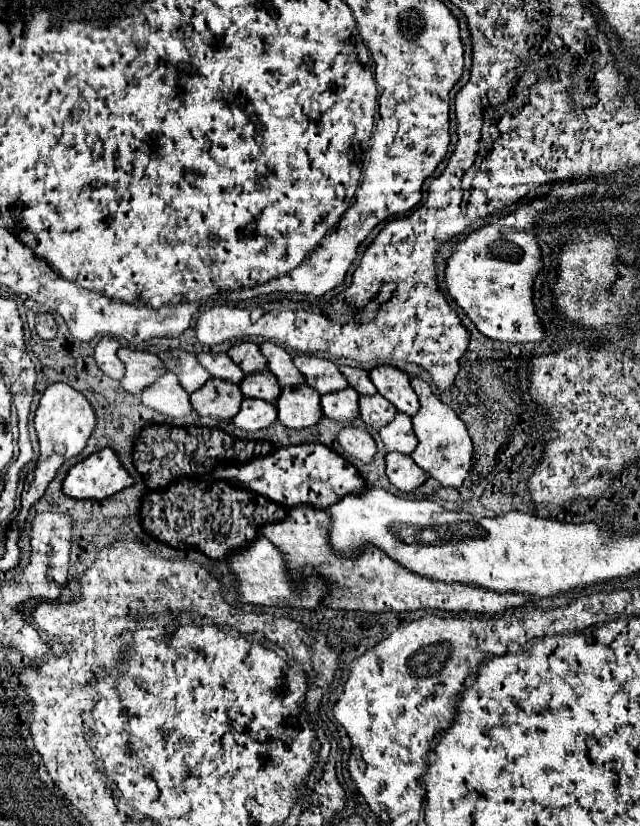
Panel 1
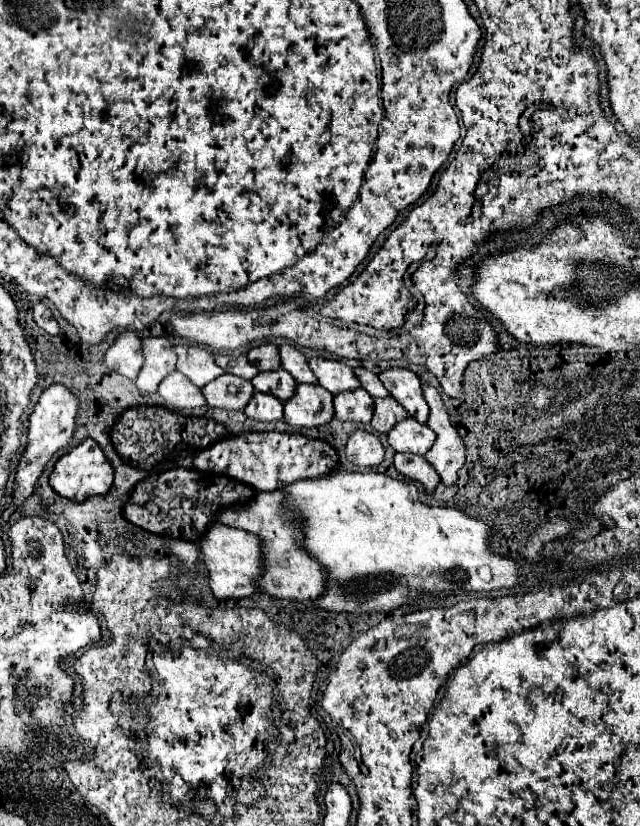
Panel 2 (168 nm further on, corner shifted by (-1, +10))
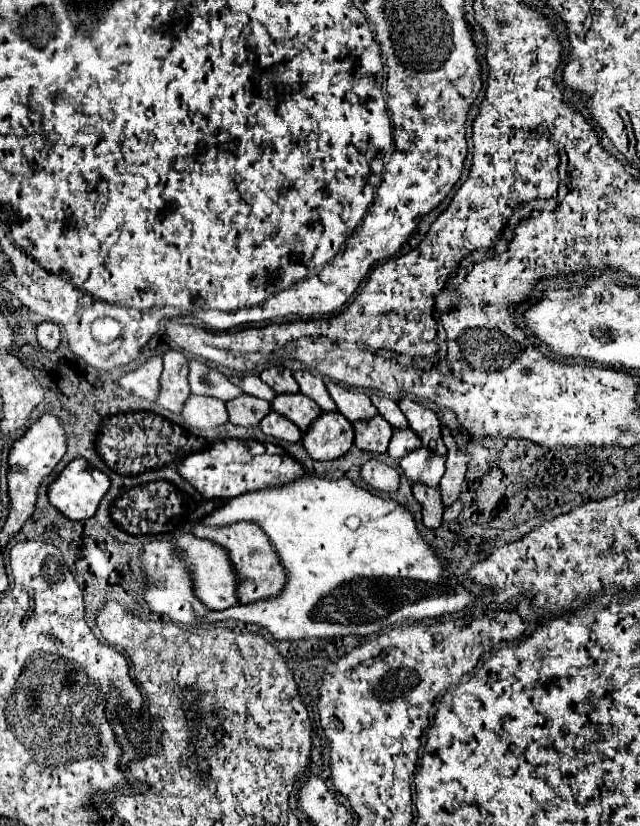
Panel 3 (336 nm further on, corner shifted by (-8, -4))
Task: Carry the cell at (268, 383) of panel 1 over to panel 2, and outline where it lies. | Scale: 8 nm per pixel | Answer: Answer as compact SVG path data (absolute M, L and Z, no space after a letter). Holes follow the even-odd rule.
M278 370L278 372L260 372L254 380L252 380L254 388L258 392L264 392L264 394L272 394L276 396L278 400L286 402L294 396L296 392L296 380L286 372L286 370Z

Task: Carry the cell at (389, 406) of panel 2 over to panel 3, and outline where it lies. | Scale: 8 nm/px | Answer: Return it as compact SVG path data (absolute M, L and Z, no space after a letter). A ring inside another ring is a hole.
M405 428L405 430L395 430L395 432L393 432L393 438L391 438L391 442L389 442L387 452L389 452L391 458L399 460L399 458L403 458L407 452L411 452L411 450L415 450L415 448L419 448L419 446L421 446L421 440L417 438L417 434L415 434L411 428Z

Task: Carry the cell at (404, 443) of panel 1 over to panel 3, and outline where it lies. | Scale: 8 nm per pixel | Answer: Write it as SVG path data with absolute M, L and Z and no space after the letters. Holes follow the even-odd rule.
M421 446L405 454L405 458L399 460L399 466L411 482L437 486L445 472L445 454L433 454L433 450L425 450L425 446Z

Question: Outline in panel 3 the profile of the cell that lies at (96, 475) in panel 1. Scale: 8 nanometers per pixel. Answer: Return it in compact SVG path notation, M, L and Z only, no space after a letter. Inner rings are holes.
M75 458L73 462L67 464L67 468L59 474L59 478L49 486L49 502L61 510L61 514L65 514L69 520L87 520L93 518L101 498L107 494L107 490L111 488L111 480L105 472L93 468L85 458Z

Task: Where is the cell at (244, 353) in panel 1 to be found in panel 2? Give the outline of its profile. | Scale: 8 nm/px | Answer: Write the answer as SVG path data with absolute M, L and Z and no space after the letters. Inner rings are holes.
M262 344L258 348L252 348L248 352L248 360L250 364L254 364L260 372L270 372L270 370L278 370L280 364L280 352L278 346L274 344Z

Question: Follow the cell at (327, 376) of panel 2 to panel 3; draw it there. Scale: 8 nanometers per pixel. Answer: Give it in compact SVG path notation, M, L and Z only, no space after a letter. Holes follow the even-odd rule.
M327 382L327 390L331 394L331 398L337 404L337 410L349 420L349 422L357 422L357 420L367 420L373 418L377 414L377 408L371 404L369 396L347 388L343 384L335 384L335 382Z

